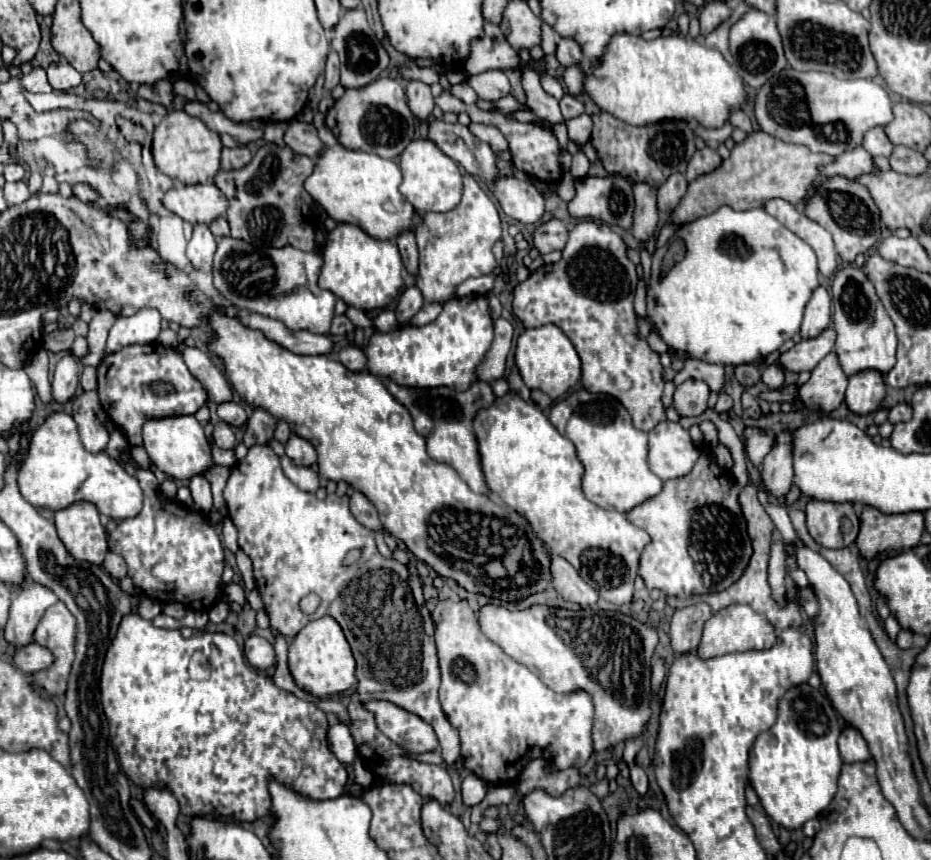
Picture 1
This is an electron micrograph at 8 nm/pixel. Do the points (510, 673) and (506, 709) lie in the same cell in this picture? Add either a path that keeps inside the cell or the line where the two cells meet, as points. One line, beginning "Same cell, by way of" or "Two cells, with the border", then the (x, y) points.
Same cell, by way of (518, 688)

